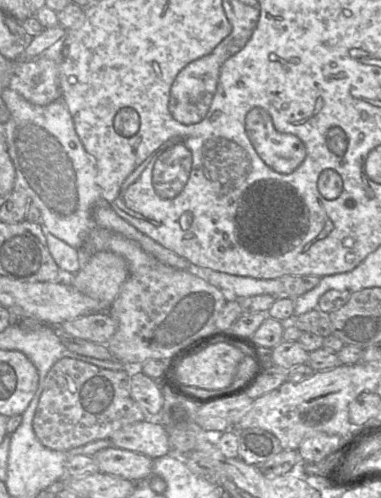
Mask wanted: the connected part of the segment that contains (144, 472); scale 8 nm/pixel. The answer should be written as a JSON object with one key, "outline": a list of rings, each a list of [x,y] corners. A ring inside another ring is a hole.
{"outline":[[[109,447],[98,451],[92,457],[102,473],[120,476],[133,482],[152,476],[153,459],[141,453]]]}

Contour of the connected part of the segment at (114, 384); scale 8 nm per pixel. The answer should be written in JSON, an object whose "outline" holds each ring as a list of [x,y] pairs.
{"outline":[[[62,358],[52,366],[45,378],[33,428],[44,446],[56,451],[67,451],[96,440],[110,438],[115,431],[146,418],[145,412],[131,397],[130,372],[110,370],[74,358]]]}

